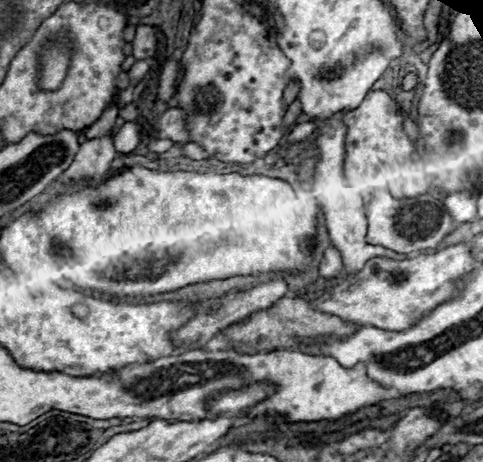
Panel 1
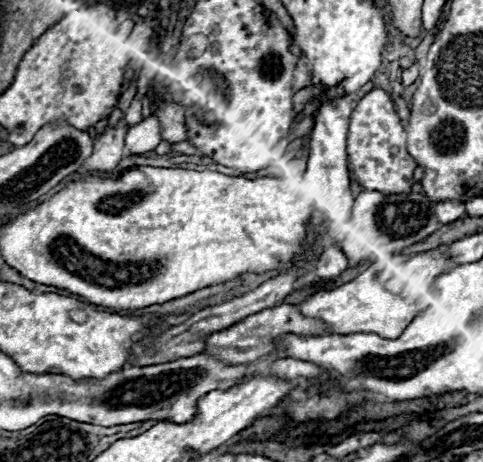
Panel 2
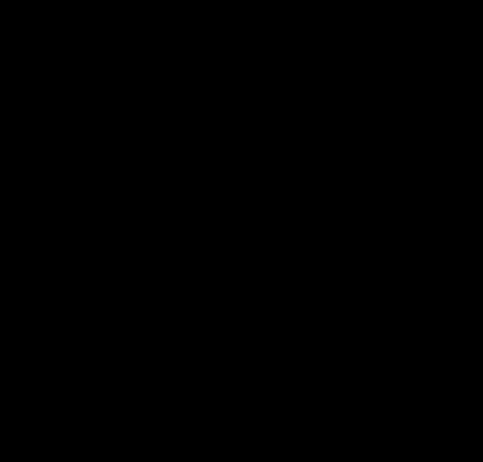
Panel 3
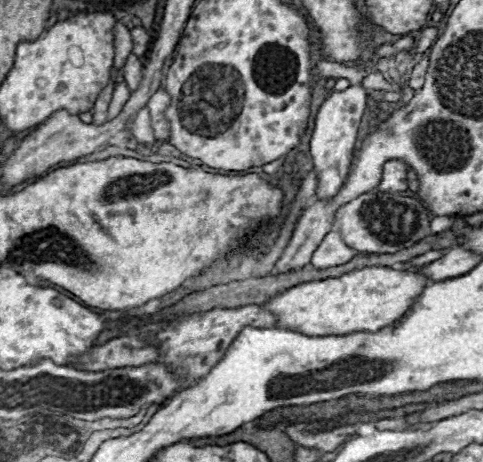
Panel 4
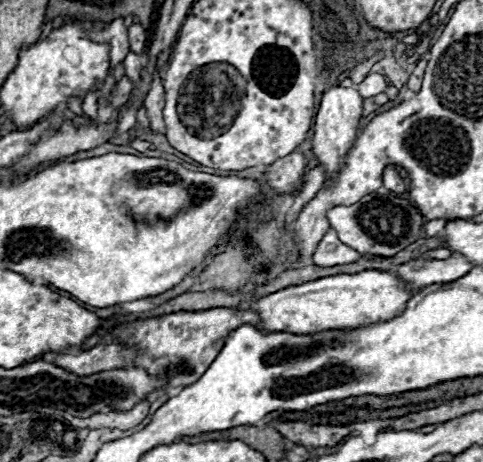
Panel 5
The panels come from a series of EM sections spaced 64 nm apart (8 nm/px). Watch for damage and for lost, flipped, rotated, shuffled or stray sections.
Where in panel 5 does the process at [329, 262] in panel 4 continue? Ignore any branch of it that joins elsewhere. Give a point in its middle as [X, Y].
[330, 253]

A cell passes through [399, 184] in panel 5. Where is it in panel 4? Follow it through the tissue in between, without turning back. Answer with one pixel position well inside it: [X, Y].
[394, 180]

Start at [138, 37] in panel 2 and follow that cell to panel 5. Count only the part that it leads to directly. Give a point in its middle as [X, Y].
[139, 40]

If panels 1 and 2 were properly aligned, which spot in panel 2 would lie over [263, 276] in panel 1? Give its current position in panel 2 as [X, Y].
[263, 282]

